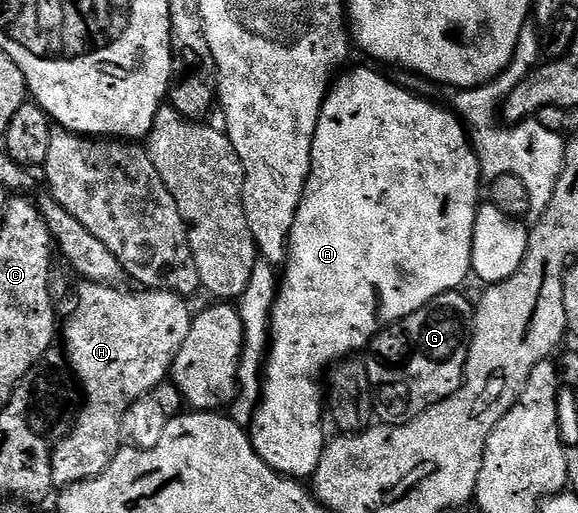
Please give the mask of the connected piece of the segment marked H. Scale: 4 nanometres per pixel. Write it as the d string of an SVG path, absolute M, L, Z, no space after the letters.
M82 283L78 289L78 306L74 309L74 314L66 321L66 349L64 348L64 356L73 369L75 378L80 386L81 396L84 398L84 404L81 406L80 412L75 420L74 428L70 430L67 437L58 442L54 447L52 455L52 483L55 490L61 491L67 489L69 485L75 485L81 481L92 479L96 475L100 475L112 463L112 459L118 454L120 442L123 440L122 420L124 419L124 411L128 411L128 407L132 407L132 403L136 403L136 399L140 399L140 395L144 395L148 391L152 391L157 385L163 384L170 376L170 368L176 359L176 355L180 351L180 347L184 343L184 339L188 339L188 331L190 330L190 322L192 320L192 309L189 309L187 298L169 293L163 289L143 288L142 293L129 293L129 288L115 287L113 285L97 285L95 283Z

